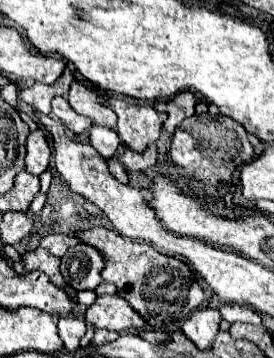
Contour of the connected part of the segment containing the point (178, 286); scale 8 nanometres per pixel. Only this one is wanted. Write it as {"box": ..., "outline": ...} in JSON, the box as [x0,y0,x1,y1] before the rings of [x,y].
{"box":[77,228,203,332],"outline":[[[89,228],[77,236],[81,242],[97,248],[105,258],[105,268],[101,272],[105,282],[115,284],[117,294],[125,298],[131,308],[145,318],[151,330],[173,332],[179,330],[183,320],[191,316],[195,308],[203,304],[203,288],[197,282],[191,268],[175,256],[165,256],[157,252],[147,242],[137,242],[121,236],[109,228]]]}

